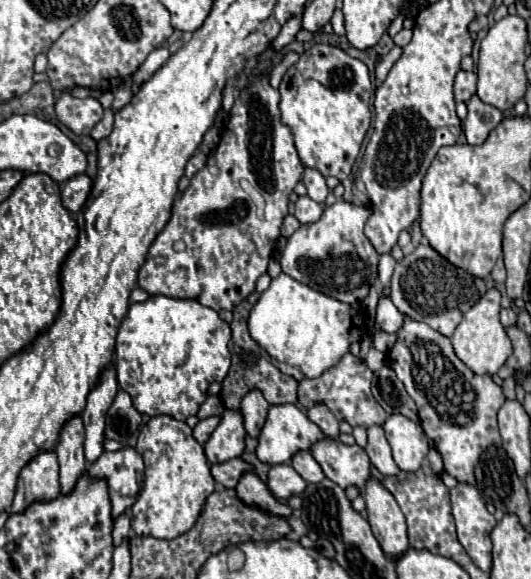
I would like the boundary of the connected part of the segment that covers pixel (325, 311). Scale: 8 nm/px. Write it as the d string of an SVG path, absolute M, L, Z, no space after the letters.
M281 273L271 279L269 289L263 291L259 301L253 305L247 327L253 341L269 353L273 365L281 373L301 381L305 377L319 377L349 351L349 345L355 339L353 315L357 315L357 309L359 307L355 305L341 305L341 301L313 291L311 287Z

